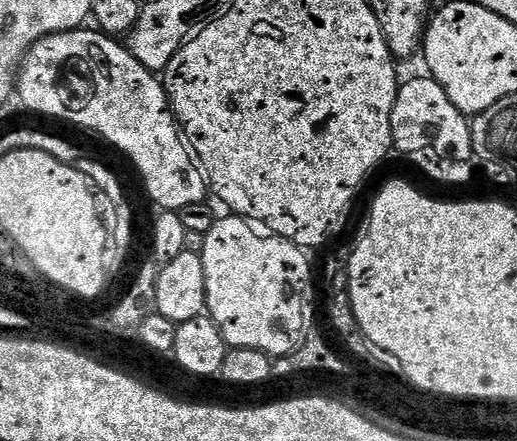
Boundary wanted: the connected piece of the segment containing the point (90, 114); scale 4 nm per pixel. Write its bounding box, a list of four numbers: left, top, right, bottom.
[16,29,206,213]

